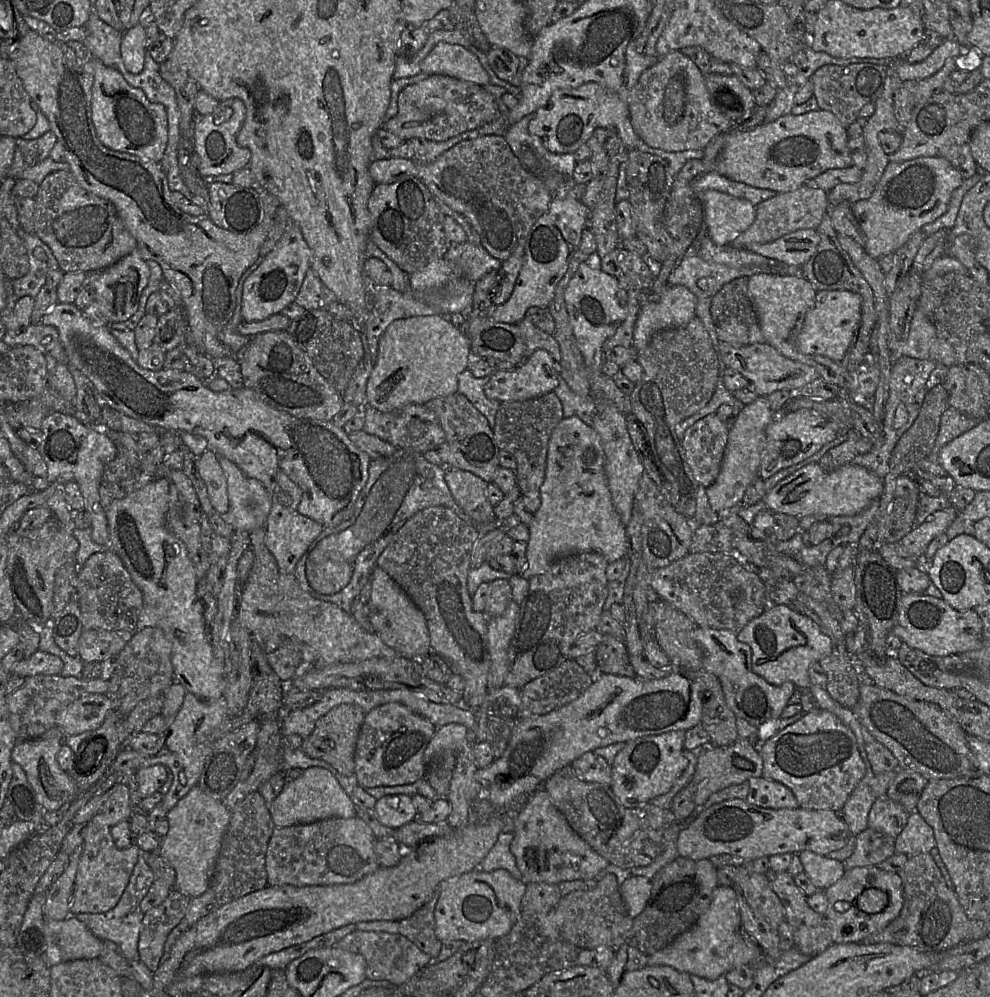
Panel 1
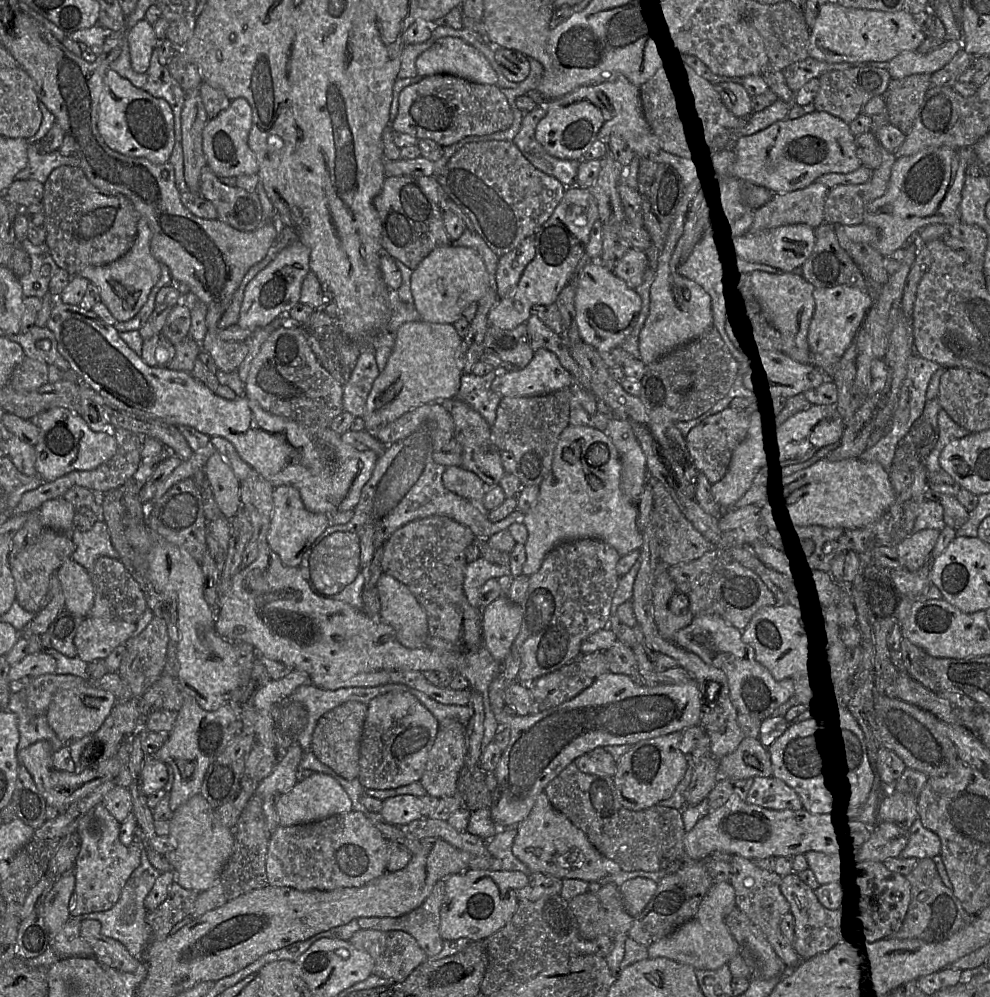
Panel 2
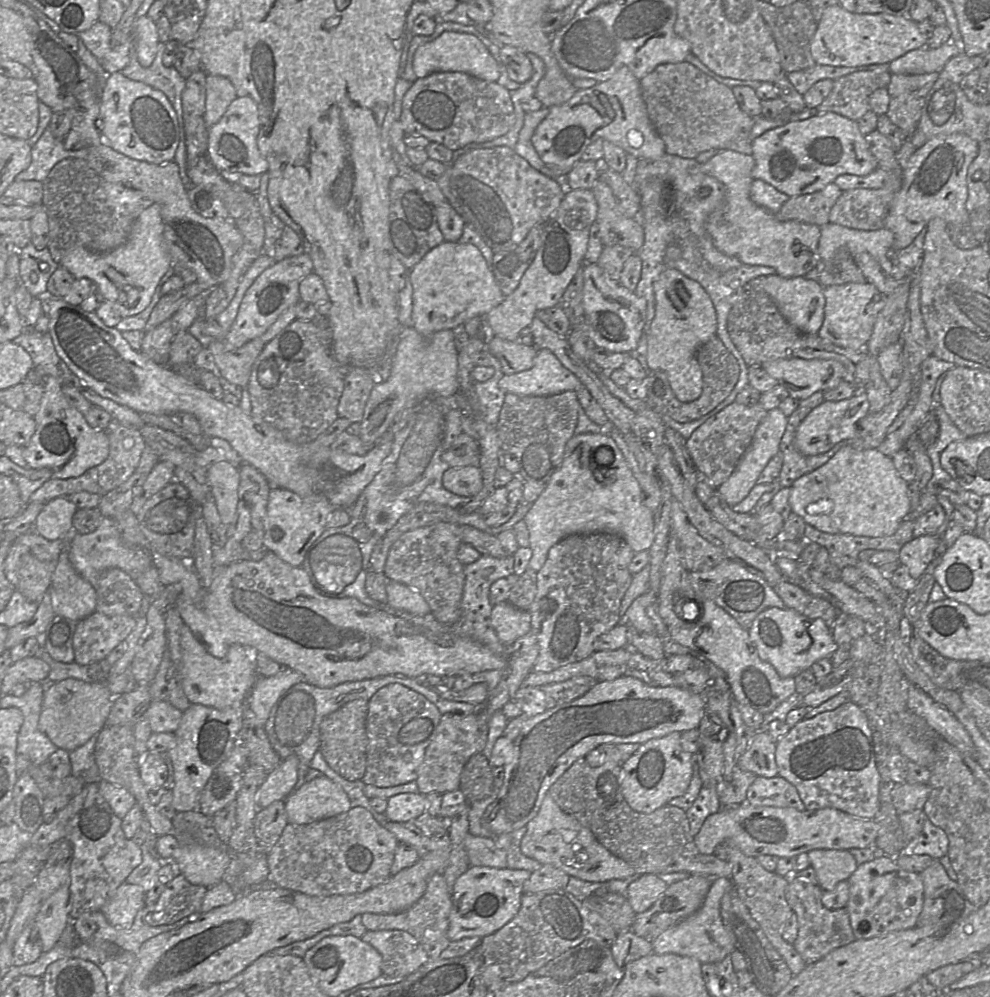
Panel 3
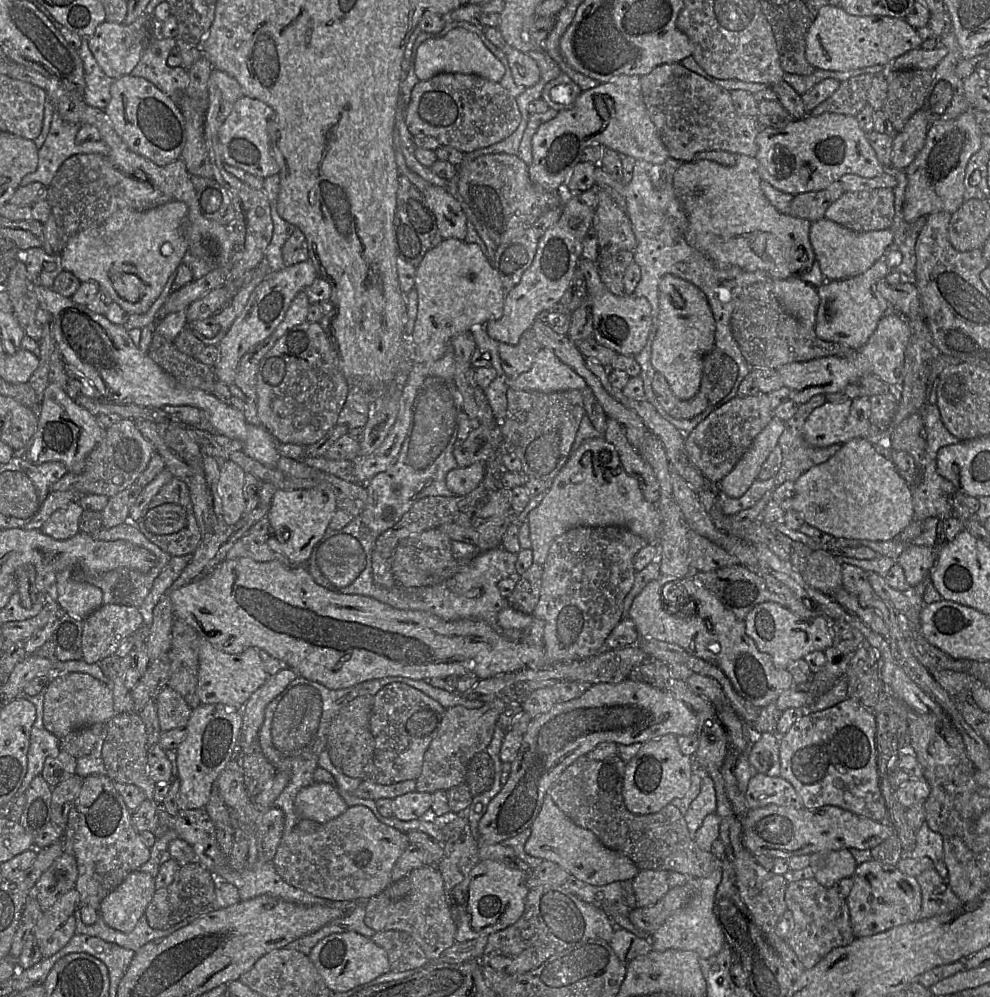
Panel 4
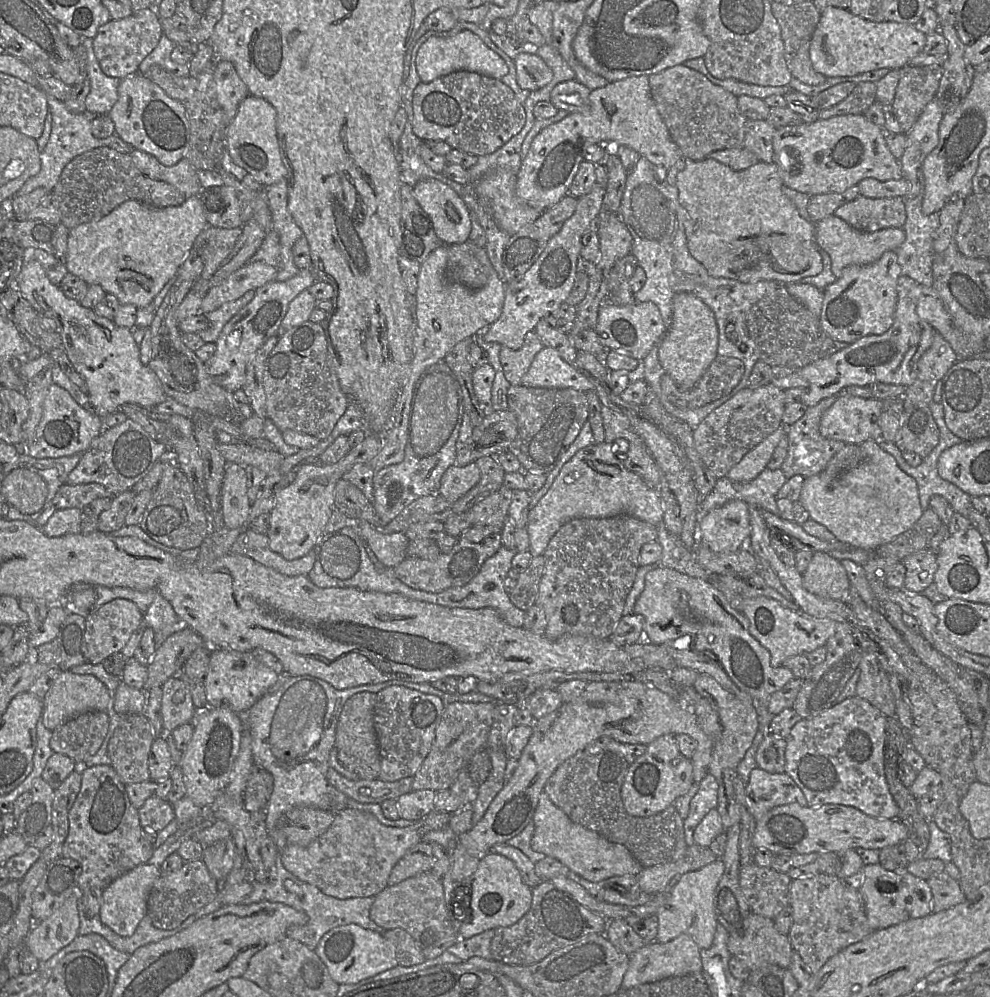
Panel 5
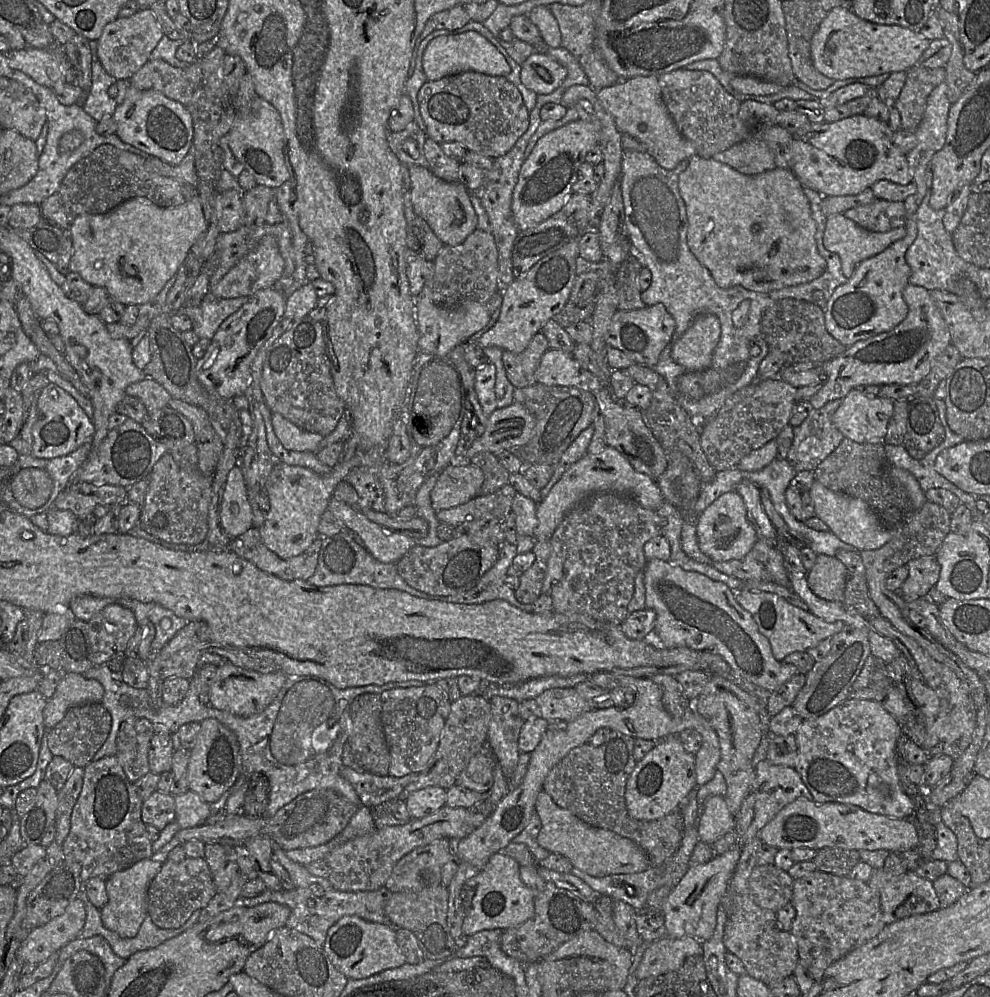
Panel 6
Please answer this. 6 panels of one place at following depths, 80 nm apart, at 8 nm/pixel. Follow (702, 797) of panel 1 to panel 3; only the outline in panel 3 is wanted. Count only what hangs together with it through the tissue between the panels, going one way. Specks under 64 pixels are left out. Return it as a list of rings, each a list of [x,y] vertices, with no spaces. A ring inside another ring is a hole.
[[[759,730],[753,736],[744,754],[739,758],[737,766],[757,776],[771,778],[778,775],[776,763],[776,742],[765,730]]]

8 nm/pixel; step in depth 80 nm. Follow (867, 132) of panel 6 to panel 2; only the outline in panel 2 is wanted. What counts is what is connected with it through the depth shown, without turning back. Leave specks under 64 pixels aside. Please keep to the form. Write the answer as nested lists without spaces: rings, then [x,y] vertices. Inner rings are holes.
[[[815,111],[798,119],[786,118],[749,136],[734,140],[733,178],[763,186],[775,193],[803,189],[827,173],[849,173],[862,166],[856,155],[855,137],[849,124],[827,112]]]

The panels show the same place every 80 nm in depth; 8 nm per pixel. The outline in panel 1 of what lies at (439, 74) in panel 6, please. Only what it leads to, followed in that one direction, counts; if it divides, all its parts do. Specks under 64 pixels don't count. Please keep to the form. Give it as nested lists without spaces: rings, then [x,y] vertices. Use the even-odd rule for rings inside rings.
[[[438,42],[421,61],[420,69],[429,75],[447,75],[480,86],[490,84],[490,78],[478,58],[457,44]]]

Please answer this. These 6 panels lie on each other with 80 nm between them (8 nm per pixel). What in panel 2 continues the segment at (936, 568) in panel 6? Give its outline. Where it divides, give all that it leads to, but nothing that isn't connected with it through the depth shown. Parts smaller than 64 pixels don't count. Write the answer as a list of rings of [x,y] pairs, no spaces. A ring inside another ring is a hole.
[[[924,529],[902,540],[897,550],[904,567],[911,572],[919,572],[929,564],[939,536],[939,529]]]

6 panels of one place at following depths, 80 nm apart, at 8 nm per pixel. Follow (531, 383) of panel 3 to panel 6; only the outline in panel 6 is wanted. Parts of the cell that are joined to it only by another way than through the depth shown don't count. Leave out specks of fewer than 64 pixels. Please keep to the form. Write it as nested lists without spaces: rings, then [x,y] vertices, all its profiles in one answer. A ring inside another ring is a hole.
[[[548,349],[542,356],[534,374],[537,383],[548,386],[567,386],[595,393],[602,382],[583,368],[573,354],[558,349]]]

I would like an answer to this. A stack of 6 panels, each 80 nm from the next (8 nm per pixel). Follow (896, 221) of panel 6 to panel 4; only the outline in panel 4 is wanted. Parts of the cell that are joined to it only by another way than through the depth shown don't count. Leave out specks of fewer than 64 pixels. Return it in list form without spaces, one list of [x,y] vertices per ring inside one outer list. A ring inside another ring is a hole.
[[[892,188],[846,191],[826,211],[825,218],[855,231],[888,229],[895,218],[895,194]]]

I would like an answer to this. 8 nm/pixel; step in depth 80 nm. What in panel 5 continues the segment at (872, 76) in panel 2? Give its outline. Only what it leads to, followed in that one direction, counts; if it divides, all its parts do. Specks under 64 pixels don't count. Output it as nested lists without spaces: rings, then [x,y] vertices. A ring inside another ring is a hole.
[[[866,81],[856,84],[854,90],[838,104],[821,110],[820,119],[847,114],[863,114],[876,101],[876,84]]]

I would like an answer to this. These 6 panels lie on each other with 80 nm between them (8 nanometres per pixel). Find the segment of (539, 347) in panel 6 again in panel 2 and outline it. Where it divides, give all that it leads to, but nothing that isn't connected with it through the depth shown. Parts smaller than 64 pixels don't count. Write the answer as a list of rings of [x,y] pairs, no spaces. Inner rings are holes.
[[[526,324],[511,330],[489,325],[484,338],[484,353],[499,357],[505,371],[526,367],[534,356]]]

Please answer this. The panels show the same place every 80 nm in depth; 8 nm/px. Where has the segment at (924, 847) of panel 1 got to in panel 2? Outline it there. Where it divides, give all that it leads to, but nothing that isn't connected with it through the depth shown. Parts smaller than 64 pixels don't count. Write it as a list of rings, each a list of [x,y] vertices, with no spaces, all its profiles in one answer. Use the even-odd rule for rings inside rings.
[[[918,816],[909,827],[909,838],[900,853],[903,858],[934,858],[941,852],[941,840],[932,830],[926,828]]]

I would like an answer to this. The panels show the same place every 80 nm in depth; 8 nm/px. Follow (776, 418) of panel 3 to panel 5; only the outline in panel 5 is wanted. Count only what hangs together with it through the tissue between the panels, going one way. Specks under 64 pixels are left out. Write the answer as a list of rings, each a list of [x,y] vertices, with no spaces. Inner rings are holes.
[[[782,424],[748,451],[741,461],[727,473],[727,477],[734,482],[744,483],[760,475],[767,468],[768,462],[782,436],[787,434],[788,427]]]

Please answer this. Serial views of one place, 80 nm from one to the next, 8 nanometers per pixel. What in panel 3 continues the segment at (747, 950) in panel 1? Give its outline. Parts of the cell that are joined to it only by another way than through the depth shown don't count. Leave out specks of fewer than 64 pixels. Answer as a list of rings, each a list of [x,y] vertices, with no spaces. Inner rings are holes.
[[[721,877],[712,881],[701,907],[689,917],[663,931],[651,942],[653,952],[656,954],[674,953],[689,956],[696,958],[701,964],[719,962],[730,955],[735,950],[735,946],[723,925],[720,903],[723,895],[733,887],[731,878]]]

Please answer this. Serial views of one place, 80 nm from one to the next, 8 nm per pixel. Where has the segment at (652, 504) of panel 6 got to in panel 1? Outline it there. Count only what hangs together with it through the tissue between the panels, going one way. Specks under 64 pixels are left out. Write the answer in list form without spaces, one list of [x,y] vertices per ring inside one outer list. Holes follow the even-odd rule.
[[[577,416],[564,417],[553,430],[547,453],[546,473],[539,492],[541,505],[528,525],[530,538],[526,548],[526,564],[517,572],[525,579],[546,573],[552,563],[562,557],[587,552],[601,554],[608,563],[628,555],[626,526],[613,505],[604,471],[604,450],[599,433]]]

